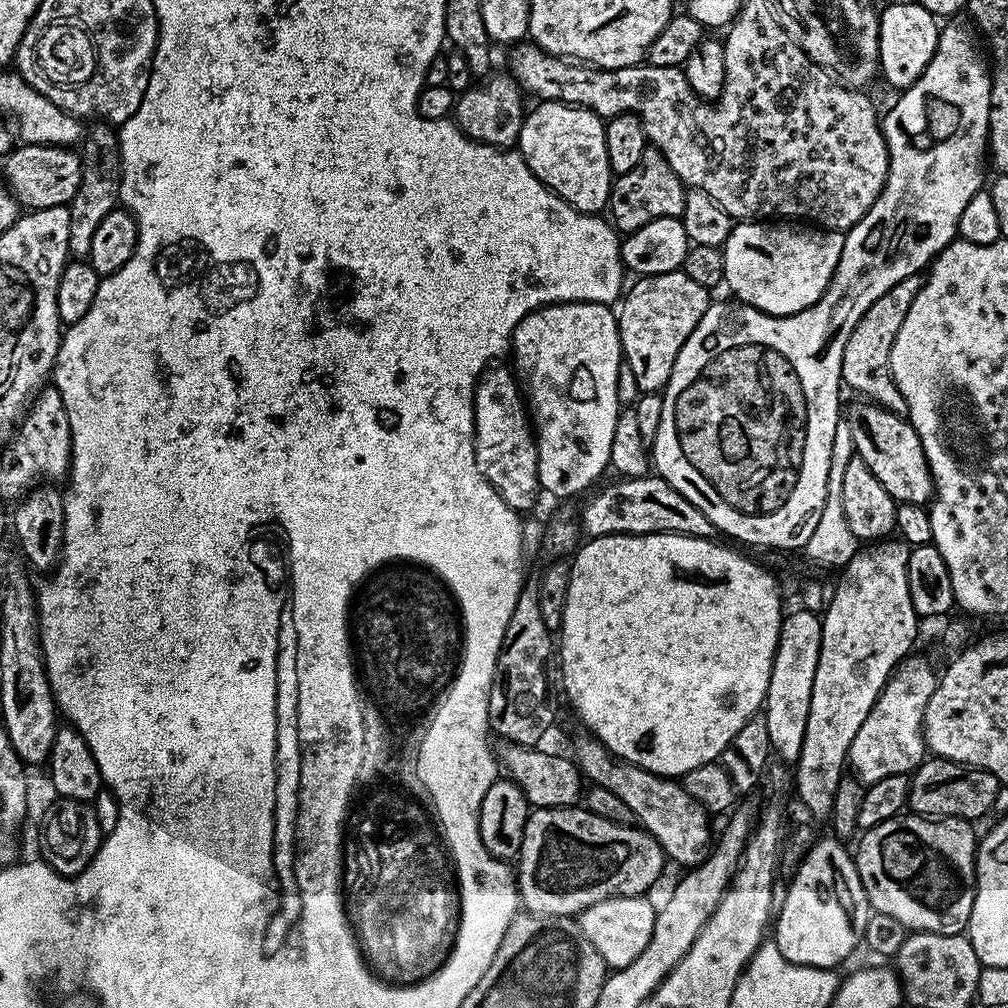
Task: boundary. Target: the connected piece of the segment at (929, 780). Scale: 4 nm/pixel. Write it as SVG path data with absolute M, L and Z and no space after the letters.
M928 758L911 773L907 807L915 815L925 818L953 816L959 820L976 822L979 816L986 815L995 806L1000 791L1002 791L1000 779L986 770L949 760Z

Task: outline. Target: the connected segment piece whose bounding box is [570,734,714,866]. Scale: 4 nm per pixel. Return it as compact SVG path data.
M588 734L583 735L573 738L570 759L576 763L585 781L597 788L610 790L610 794L618 794L618 798L630 806L639 827L658 841L671 863L673 860L683 866L701 864L710 851L710 841L714 836L709 828L709 813L692 800L675 779L656 776L637 764L619 760L599 740Z

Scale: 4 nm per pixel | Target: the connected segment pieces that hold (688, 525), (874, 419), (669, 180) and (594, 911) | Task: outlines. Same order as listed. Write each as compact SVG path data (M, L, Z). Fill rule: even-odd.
M659 474L620 478L615 482L617 484L610 488L593 491L587 497L589 500L578 515L578 524L585 537L678 534L711 540L717 535L716 527L709 522L706 514L702 514L694 502L686 502L686 498L682 498L682 494L678 494L678 490L674 490L674 486L670 486L670 482L663 480Z
M860 403L864 404L856 404L846 412L846 423L852 431L855 455L866 462L870 474L874 474L874 478L878 478L878 482L886 486L886 490L896 501L902 504L927 505L934 495L932 475L914 426L905 417L895 416L874 403Z
M645 147L640 164L634 170L615 177L610 197L611 223L617 233L627 234L637 232L642 226L646 226L646 222L663 216L683 217L685 195L685 184L665 162L662 153L657 148Z
M611 896L602 902L594 902L578 917L579 935L587 940L594 950L604 959L609 969L615 970L630 966L634 958L646 950L646 942L650 942L650 934L654 930L656 908L644 896Z

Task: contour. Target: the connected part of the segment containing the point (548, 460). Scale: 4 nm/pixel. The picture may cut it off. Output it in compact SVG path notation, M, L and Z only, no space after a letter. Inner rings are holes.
M545 304L543 308L527 312L522 322L518 322L512 335L510 352L516 355L514 368L519 383L524 386L532 384L532 397L527 397L526 404L531 419L538 425L534 435L541 489L552 496L587 493L593 487L591 484L603 474L604 468L606 472L609 467L616 417L622 411L615 388L622 359L617 313L606 304Z

